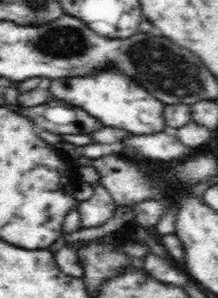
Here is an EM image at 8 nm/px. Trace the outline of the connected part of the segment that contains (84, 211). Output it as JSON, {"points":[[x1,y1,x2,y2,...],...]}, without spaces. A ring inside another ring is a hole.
{"points":[[102,183,94,184,92,187,94,187,92,199,86,201,90,207,88,205,78,207,82,227,98,227,109,221,114,215,114,207,116,207,116,203,112,201,113,197,110,197,110,193,102,187]]}

